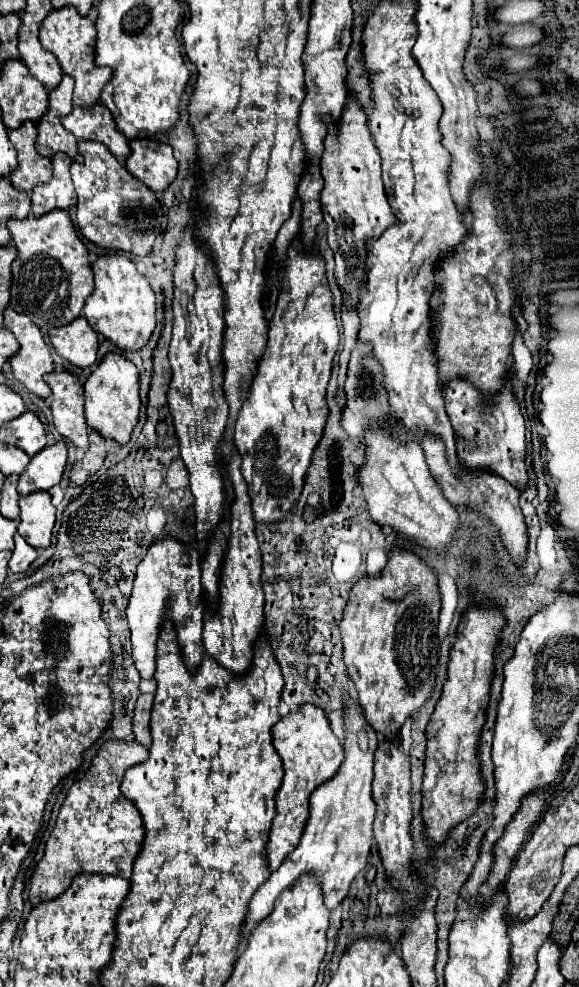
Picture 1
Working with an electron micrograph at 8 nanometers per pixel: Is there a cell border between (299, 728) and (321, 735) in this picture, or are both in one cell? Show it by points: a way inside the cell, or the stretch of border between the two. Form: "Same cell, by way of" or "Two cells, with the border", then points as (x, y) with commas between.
Same cell, by way of (310, 730)

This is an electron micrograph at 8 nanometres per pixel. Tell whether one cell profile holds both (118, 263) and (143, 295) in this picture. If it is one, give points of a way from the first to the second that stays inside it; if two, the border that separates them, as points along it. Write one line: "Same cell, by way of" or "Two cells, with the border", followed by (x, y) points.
Same cell, by way of (130, 270), (143, 290)

